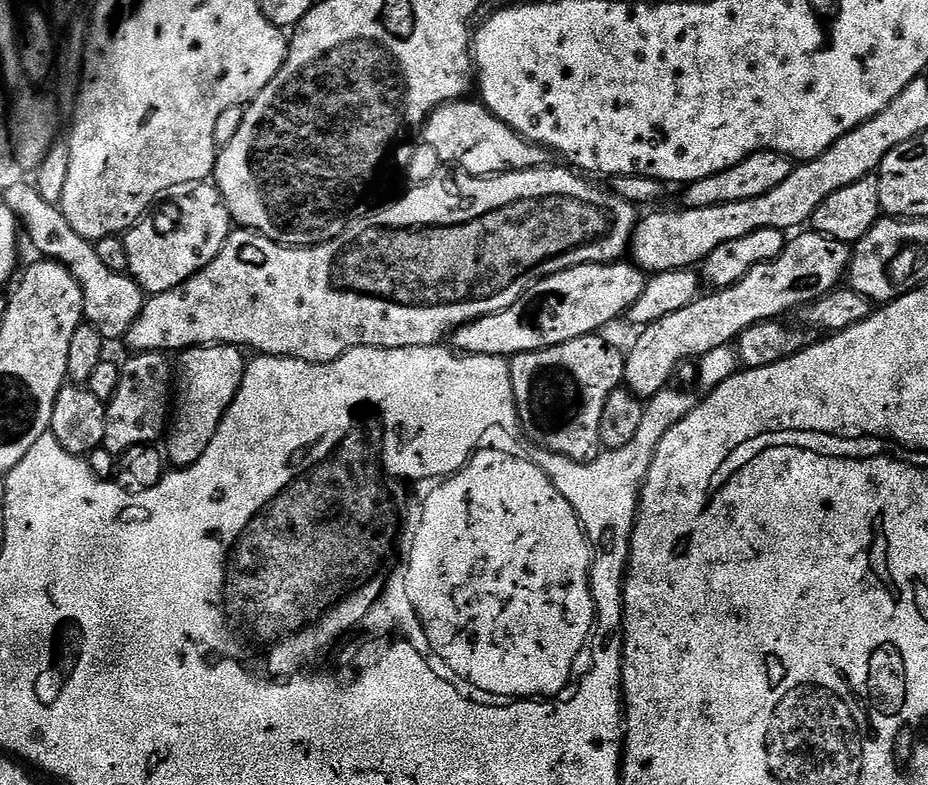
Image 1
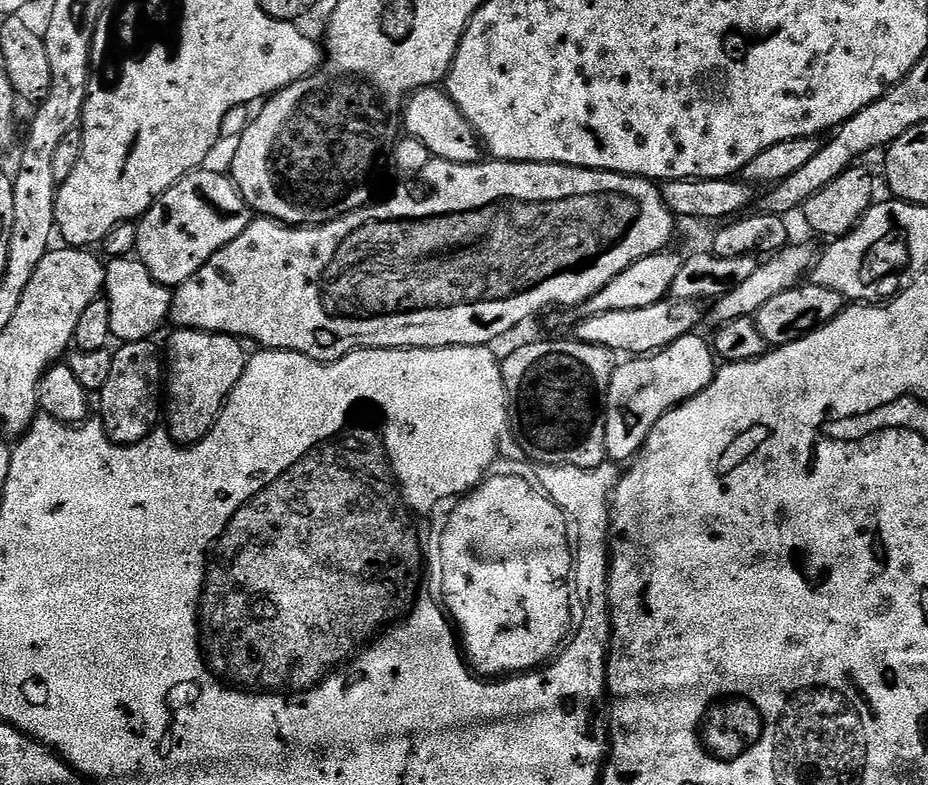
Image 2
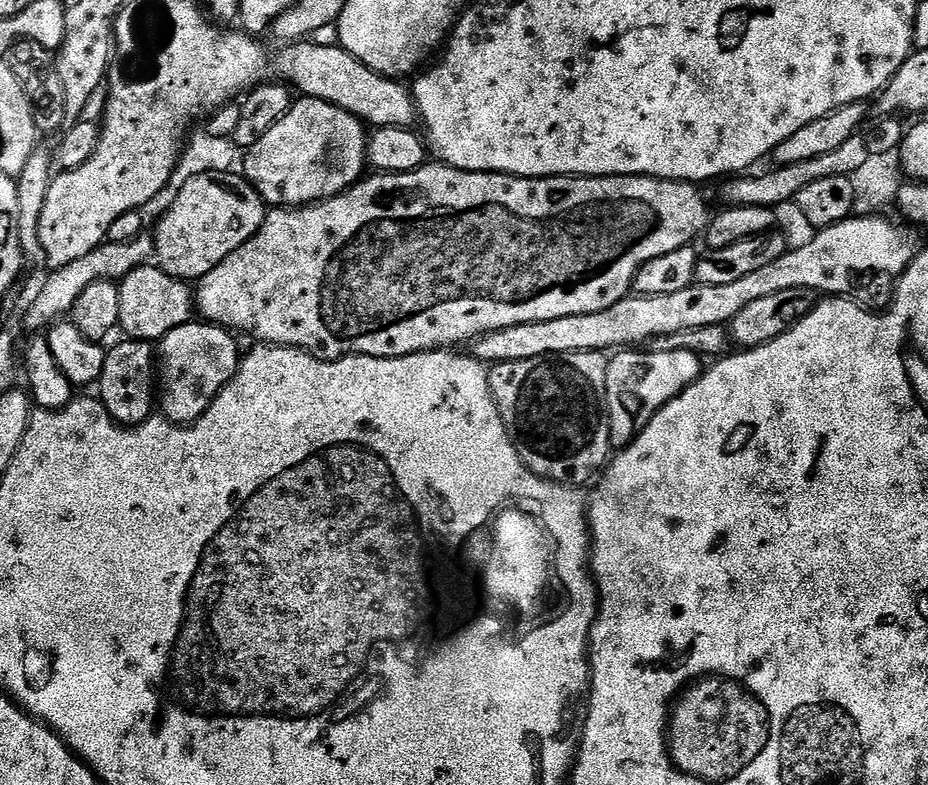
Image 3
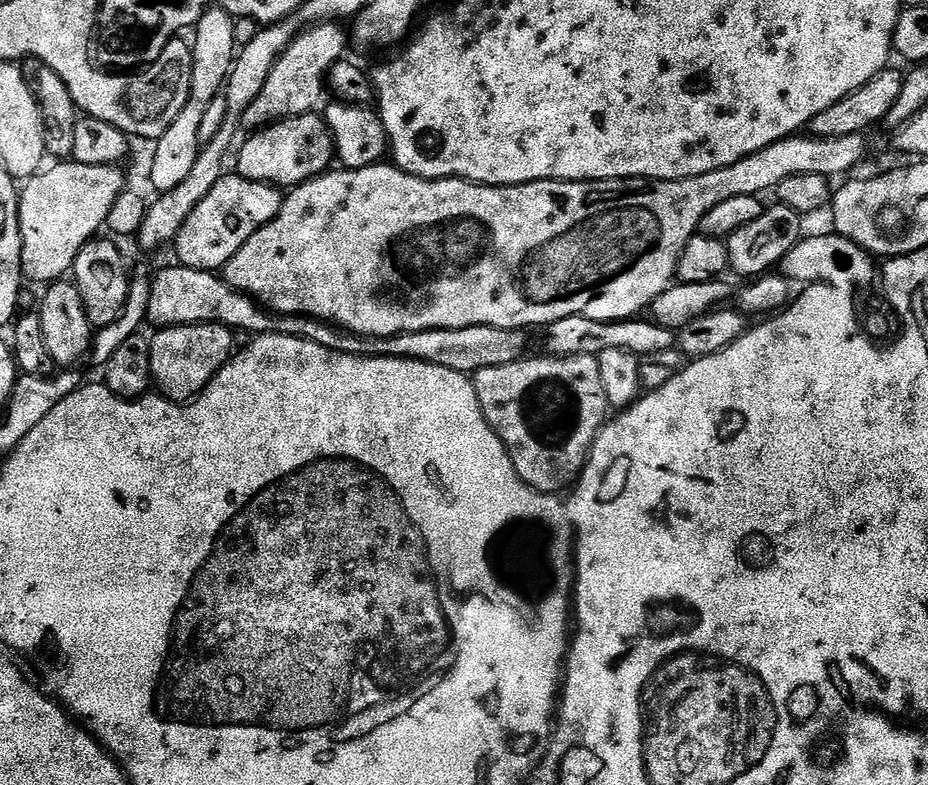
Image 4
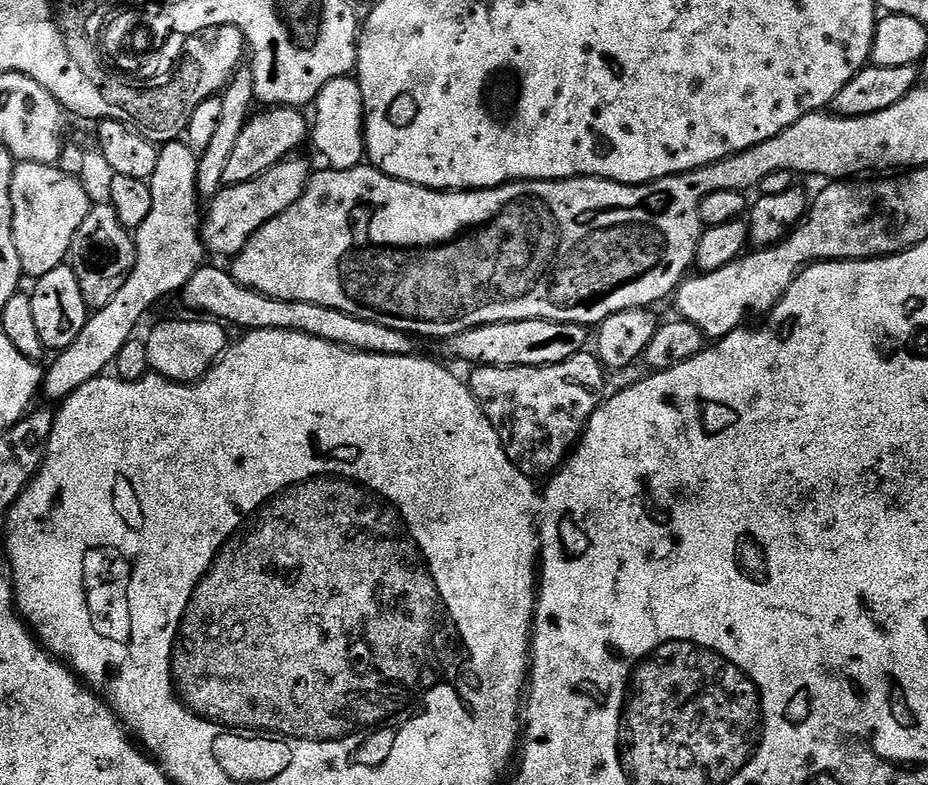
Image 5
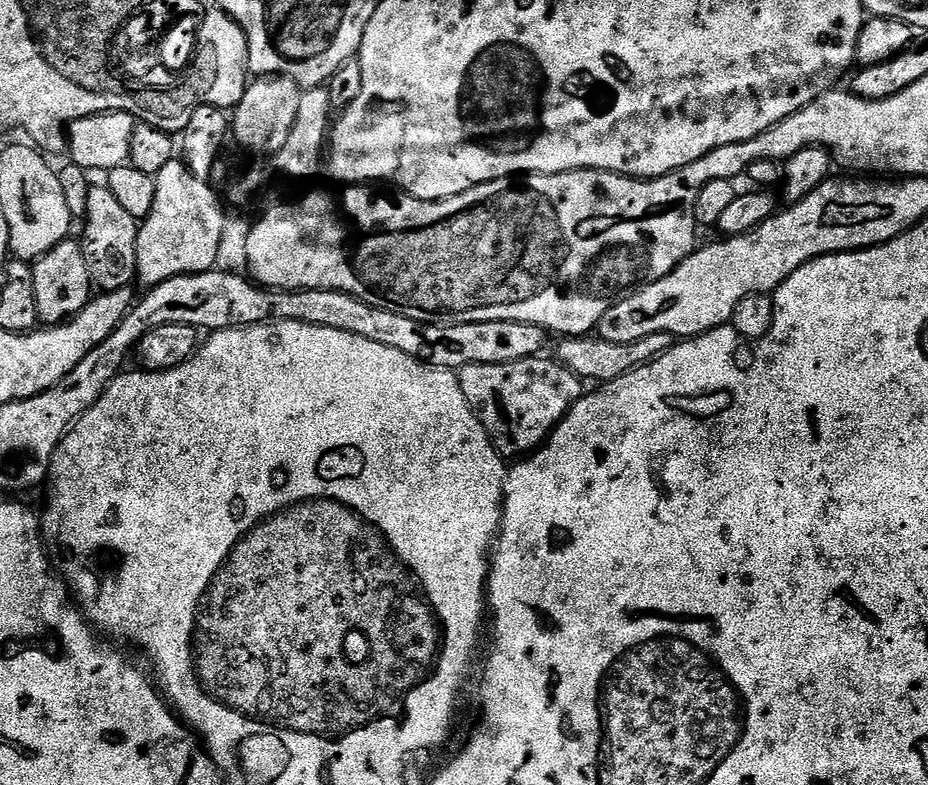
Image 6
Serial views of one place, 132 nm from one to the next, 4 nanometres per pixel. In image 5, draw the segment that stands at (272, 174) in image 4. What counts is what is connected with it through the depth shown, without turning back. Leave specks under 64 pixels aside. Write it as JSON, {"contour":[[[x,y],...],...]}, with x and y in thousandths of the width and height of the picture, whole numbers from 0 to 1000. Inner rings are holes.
{"contour":[[[301,135],[280,141],[277,141],[263,159],[261,171],[256,171],[256,182],[248,195],[248,203],[244,210],[242,236],[260,234],[278,227],[296,209],[303,209],[305,204],[311,203],[333,177],[334,158],[331,152],[328,154],[327,141]]]}

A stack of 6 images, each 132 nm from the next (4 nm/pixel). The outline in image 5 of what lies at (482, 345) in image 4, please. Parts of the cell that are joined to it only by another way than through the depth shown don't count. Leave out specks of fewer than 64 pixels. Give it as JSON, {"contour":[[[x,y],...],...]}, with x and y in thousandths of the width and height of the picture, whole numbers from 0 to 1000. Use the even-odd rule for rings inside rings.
{"contour":[[[217,339],[200,359],[196,381],[203,392],[208,392],[208,399],[219,400],[234,410],[240,410],[242,414],[255,413],[259,420],[313,420],[314,423],[324,423],[331,428],[337,428],[344,433],[350,433],[357,438],[363,438],[365,443],[378,443],[381,448],[398,448],[408,454],[443,454],[449,447],[449,434],[439,423],[430,423],[420,415],[412,415],[412,410],[399,410],[394,405],[386,405],[381,400],[373,400],[369,395],[360,395],[356,390],[347,390],[338,385],[317,385],[316,382],[305,382],[288,377],[281,372],[276,372],[272,367],[261,364],[250,353],[249,345],[237,341],[224,341]]]}

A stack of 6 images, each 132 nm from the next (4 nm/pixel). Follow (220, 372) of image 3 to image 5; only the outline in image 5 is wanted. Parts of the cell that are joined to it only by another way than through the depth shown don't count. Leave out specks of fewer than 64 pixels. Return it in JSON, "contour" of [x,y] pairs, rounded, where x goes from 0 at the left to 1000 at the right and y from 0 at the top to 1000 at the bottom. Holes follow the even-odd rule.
{"contour":[[[227,405],[207,406],[211,408],[177,408],[157,428],[159,468],[167,478],[177,479],[190,489],[210,489],[241,452],[248,438],[241,424],[242,414]]]}

